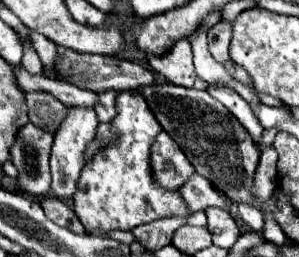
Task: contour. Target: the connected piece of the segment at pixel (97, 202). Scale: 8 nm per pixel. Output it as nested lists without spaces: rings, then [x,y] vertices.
[[[120,92],[116,96],[116,116],[110,124],[116,130],[116,138],[84,166],[74,198],[74,212],[84,224],[86,232],[130,231],[160,218],[188,218],[192,212],[188,210],[188,204],[180,192],[160,186],[154,178],[150,148],[156,136],[162,132],[162,126],[148,110],[144,98],[140,98],[140,94],[132,96],[130,92]]]

